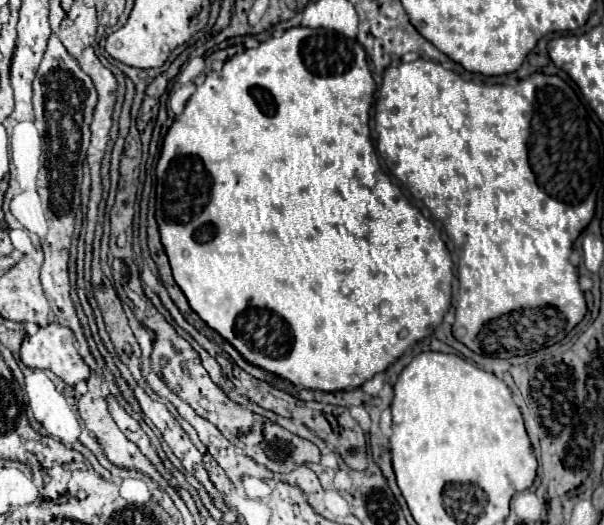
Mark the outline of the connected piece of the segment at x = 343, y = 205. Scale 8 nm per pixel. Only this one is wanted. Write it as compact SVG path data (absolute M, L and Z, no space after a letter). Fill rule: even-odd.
M289 28L279 38L269 38L257 48L235 54L235 60L225 62L223 70L211 71L205 76L189 98L185 112L177 116L169 128L157 164L155 216L161 242L169 256L173 278L185 292L191 308L201 316L201 320L233 344L247 362L277 374L295 386L321 392L359 388L395 362L414 342L429 336L443 322L443 316L451 306L453 260L441 240L439 228L431 220L425 220L419 208L415 208L399 188L391 184L377 160L369 132L373 92L375 80L367 64L367 54L357 40L323 28Z

